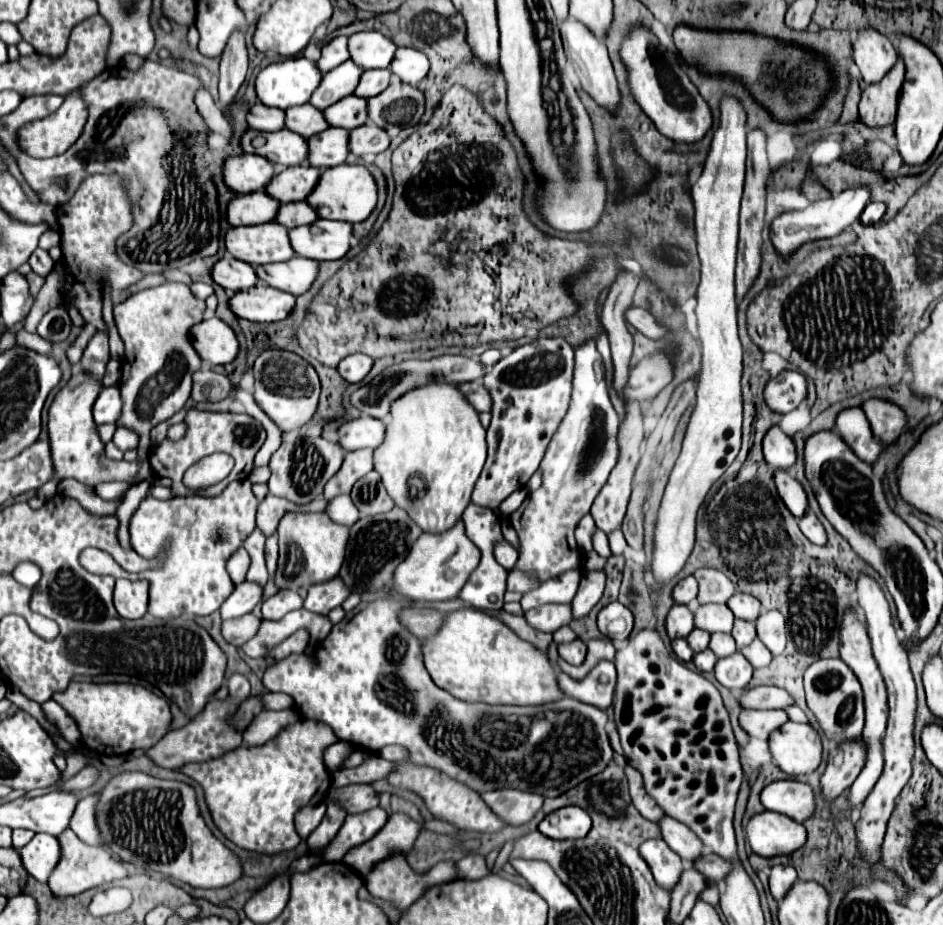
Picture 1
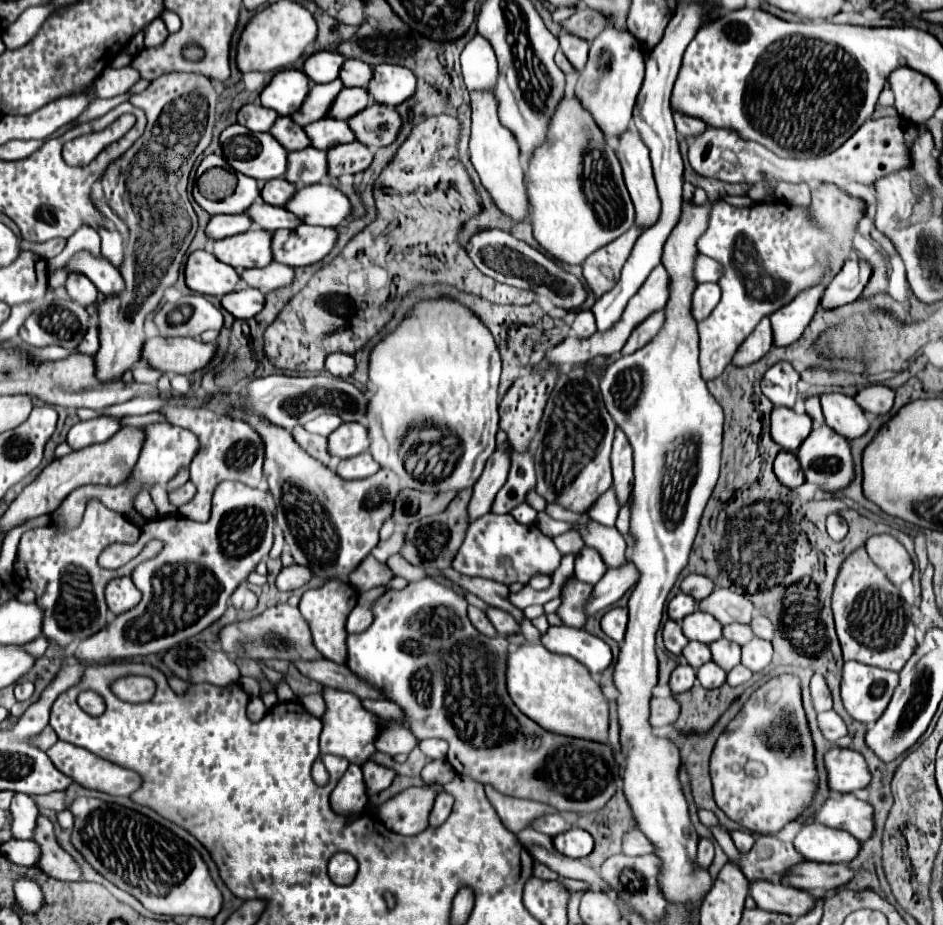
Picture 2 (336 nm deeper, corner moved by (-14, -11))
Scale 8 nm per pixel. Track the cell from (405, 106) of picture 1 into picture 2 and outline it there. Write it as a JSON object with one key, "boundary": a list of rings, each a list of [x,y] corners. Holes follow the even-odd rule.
{"boundary":[[[378,103],[364,107],[362,111],[358,111],[358,115],[348,121],[348,127],[354,131],[356,141],[370,149],[390,145],[396,139],[400,125],[402,121],[396,109]]]}

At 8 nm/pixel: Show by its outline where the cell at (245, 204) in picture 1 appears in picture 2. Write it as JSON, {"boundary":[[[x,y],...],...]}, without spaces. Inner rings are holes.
{"boundary":[[[242,213],[242,215],[214,215],[214,217],[210,217],[210,221],[206,225],[206,237],[212,241],[218,241],[224,237],[244,233],[250,227],[252,227],[252,221],[246,213]]]}

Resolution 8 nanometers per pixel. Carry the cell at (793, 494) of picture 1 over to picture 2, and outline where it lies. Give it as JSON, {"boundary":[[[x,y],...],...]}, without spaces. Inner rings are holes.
{"boundary":[[[780,451],[774,461],[774,473],[786,487],[798,487],[804,483],[804,473],[800,469],[800,463],[794,453]]]}

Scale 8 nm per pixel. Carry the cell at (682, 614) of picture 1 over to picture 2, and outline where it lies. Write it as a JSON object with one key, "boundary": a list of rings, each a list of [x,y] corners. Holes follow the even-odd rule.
{"boundary":[[[672,619],[666,621],[666,625],[664,625],[664,629],[662,629],[662,637],[664,637],[666,649],[668,649],[670,653],[674,653],[674,655],[680,655],[682,649],[686,647],[686,643],[688,643],[688,639],[684,637],[680,625],[678,625],[676,621],[672,621]]]}

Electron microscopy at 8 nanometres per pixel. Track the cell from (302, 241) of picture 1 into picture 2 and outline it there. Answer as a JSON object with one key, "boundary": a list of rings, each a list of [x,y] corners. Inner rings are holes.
{"boundary":[[[298,225],[294,231],[274,231],[274,261],[288,267],[306,267],[328,255],[336,243],[338,233],[330,227]]]}

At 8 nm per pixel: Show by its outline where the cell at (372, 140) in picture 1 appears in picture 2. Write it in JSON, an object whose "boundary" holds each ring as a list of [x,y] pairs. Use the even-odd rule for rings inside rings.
{"boundary":[[[358,141],[338,145],[328,151],[328,163],[330,163],[328,175],[334,179],[344,173],[354,175],[368,169],[368,165],[372,163],[372,151]]]}

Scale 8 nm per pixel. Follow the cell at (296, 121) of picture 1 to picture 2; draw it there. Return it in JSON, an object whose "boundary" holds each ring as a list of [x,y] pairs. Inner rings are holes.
{"boundary":[[[278,117],[274,121],[274,127],[270,127],[270,133],[274,139],[278,139],[278,143],[282,143],[282,147],[286,147],[286,151],[300,151],[310,147],[310,139],[306,137],[304,129],[290,117]]]}

